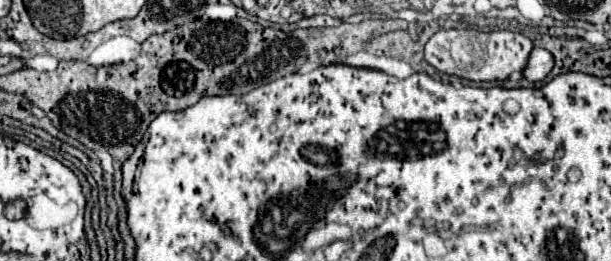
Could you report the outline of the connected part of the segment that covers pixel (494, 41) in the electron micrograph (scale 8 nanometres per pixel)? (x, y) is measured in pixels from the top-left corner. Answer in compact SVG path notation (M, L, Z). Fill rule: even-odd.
M440 29L436 31L426 47L424 59L442 73L464 77L470 81L494 81L506 79L514 71L526 67L528 55L532 51L532 41L520 33L512 31L474 31L474 29Z

